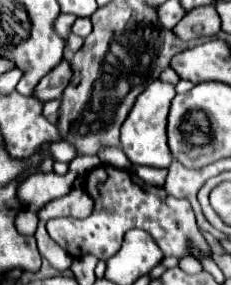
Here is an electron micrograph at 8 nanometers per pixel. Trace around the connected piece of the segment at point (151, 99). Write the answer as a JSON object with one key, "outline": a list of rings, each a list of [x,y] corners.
{"outline":[[[155,79],[135,101],[129,117],[121,127],[121,149],[135,165],[151,165],[151,167],[169,167],[171,153],[167,149],[167,113],[171,99],[175,97],[175,85],[163,83]]]}

